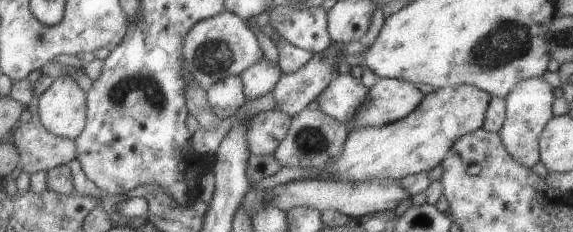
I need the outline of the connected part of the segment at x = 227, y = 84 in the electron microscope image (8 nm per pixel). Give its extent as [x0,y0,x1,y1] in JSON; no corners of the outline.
[208,75,248,118]

